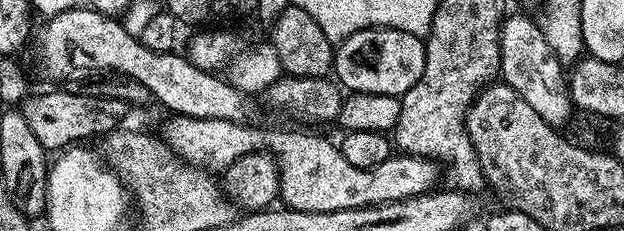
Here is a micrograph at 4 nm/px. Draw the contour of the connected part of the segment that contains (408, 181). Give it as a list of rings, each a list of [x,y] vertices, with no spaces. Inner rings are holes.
[[[180,118],[170,119],[172,122],[161,132],[161,138],[171,147],[176,158],[183,159],[189,166],[198,166],[208,172],[222,172],[233,160],[255,150],[274,154],[279,163],[279,198],[284,207],[301,212],[337,212],[352,210],[366,206],[389,204],[393,200],[409,200],[413,196],[432,193],[440,185],[441,166],[434,158],[422,158],[416,154],[396,153],[389,160],[377,164],[377,168],[356,168],[349,164],[345,156],[341,156],[338,145],[334,141],[322,138],[319,134],[305,134],[301,130],[262,130],[262,125],[229,120],[213,120],[212,118]]]

